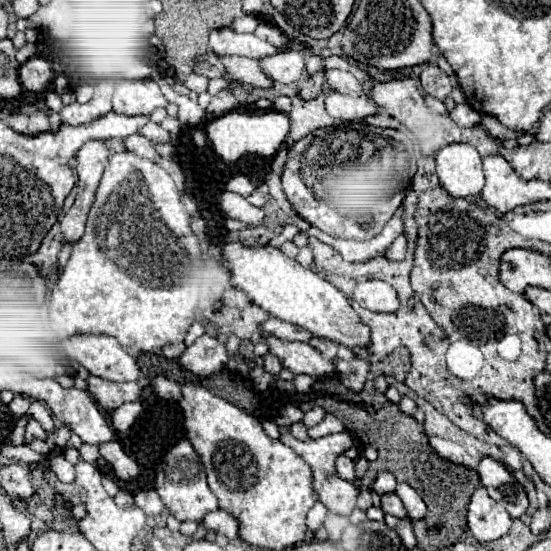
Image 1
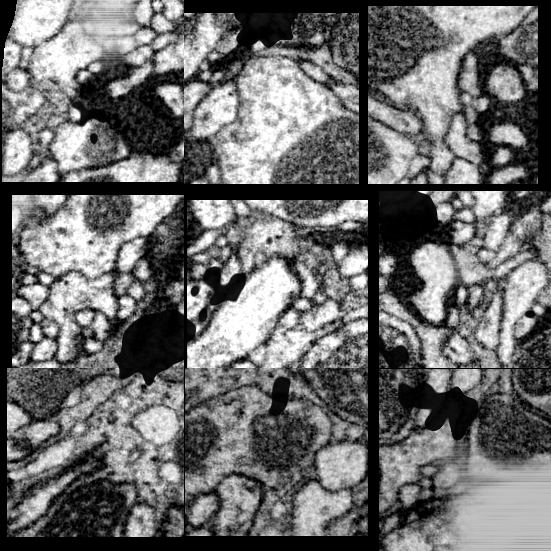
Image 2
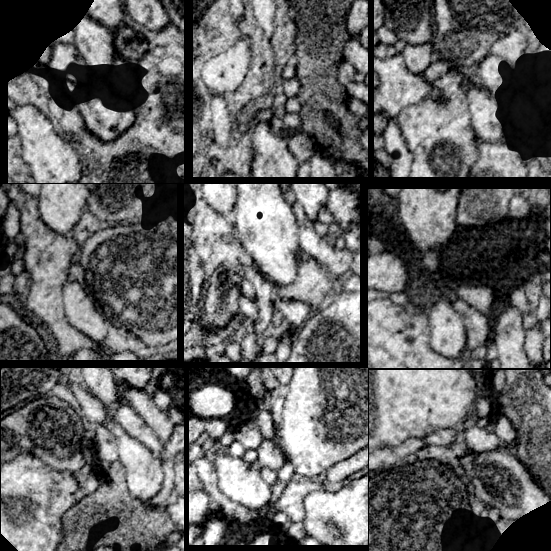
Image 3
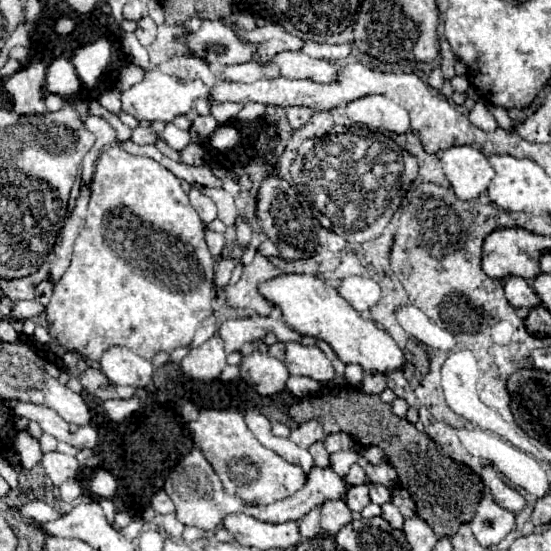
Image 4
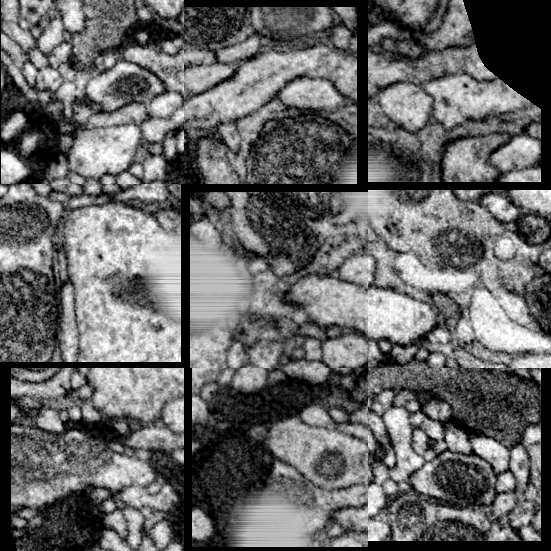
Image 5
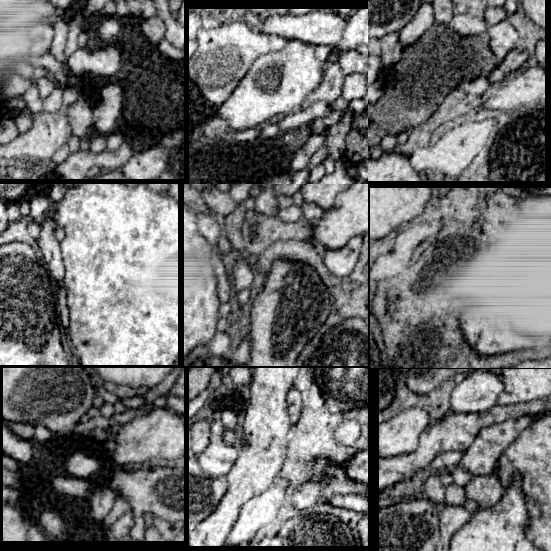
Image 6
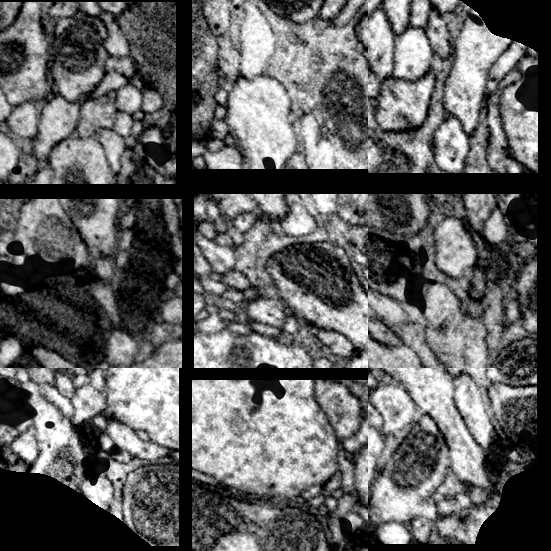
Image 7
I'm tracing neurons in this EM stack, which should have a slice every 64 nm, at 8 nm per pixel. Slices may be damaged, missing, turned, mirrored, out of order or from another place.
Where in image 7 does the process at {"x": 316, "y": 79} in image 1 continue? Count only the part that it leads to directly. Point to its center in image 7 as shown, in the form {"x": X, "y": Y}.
{"x": 382, "y": 332}

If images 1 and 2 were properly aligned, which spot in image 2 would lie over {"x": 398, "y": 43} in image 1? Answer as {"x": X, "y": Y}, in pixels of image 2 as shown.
{"x": 490, "y": 444}

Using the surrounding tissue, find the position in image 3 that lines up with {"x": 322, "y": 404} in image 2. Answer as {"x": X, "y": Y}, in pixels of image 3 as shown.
{"x": 124, "y": 223}

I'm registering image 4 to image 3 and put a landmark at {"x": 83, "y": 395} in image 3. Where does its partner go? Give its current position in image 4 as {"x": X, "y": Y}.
{"x": 322, "y": 53}

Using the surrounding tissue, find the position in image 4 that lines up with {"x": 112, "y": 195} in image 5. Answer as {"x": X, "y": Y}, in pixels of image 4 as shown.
{"x": 153, "y": 148}

